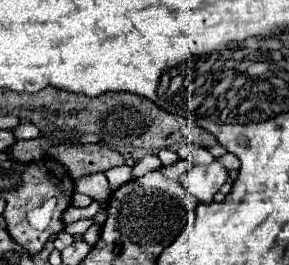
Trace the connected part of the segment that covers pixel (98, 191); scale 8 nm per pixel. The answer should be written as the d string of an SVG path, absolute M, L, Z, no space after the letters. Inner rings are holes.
M101 172L89 174L89 176L75 180L73 192L81 192L81 194L91 196L97 202L103 202L103 200L109 198L109 182L107 182L105 174L101 174Z

